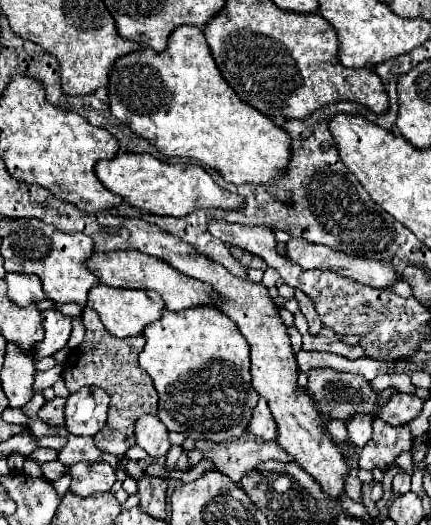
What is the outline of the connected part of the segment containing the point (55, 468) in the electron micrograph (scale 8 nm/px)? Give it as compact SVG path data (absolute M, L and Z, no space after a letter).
M51 461L51 463L43 463L43 465L41 465L41 471L43 471L43 475L45 475L47 479L57 481L59 477L63 477L63 475L69 471L69 467L65 467L61 461Z

